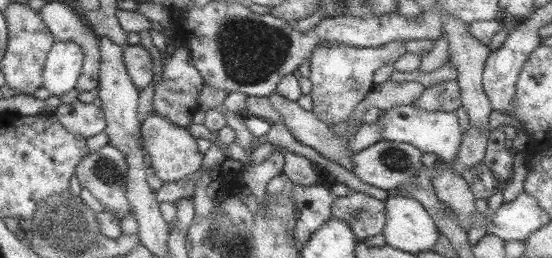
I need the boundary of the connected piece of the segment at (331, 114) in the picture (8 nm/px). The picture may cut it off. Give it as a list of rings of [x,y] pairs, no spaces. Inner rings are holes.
[[[405,41],[398,43],[389,42],[377,48],[352,48],[341,43],[326,43],[315,47],[308,60],[310,62],[310,75],[308,79],[311,82],[309,96],[311,96],[312,100],[312,113],[317,115],[327,126],[347,121],[350,124],[350,126],[348,126],[349,137],[353,136],[357,130],[357,124],[352,120],[352,110],[360,100],[363,100],[367,92],[373,88],[371,77],[375,70],[388,62],[394,63],[399,57],[403,56],[403,54],[406,54],[405,48],[403,47],[405,47]]]

